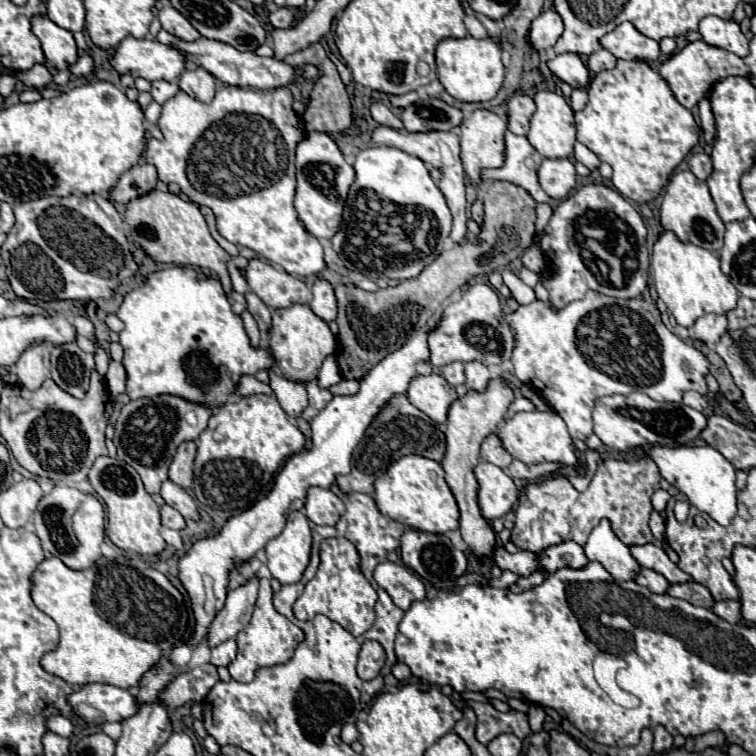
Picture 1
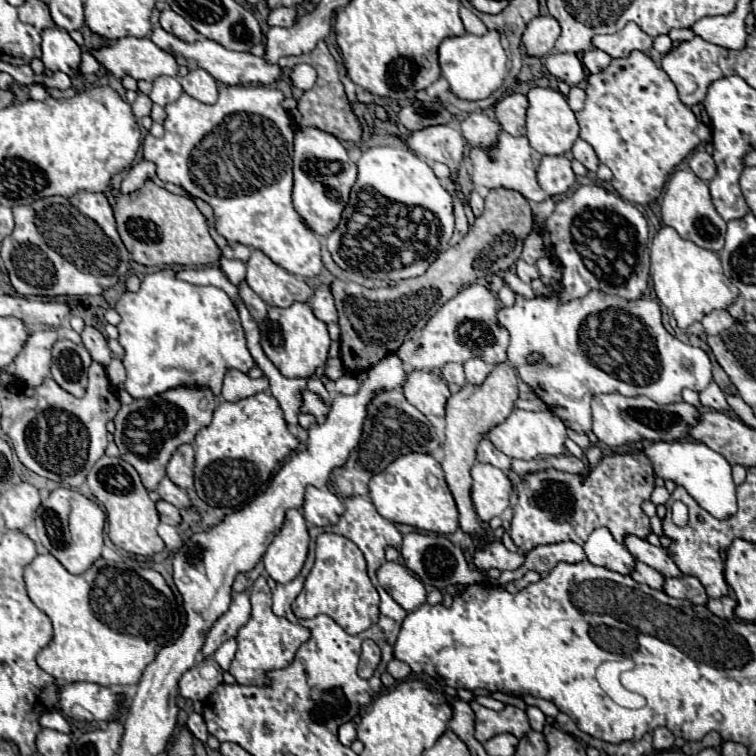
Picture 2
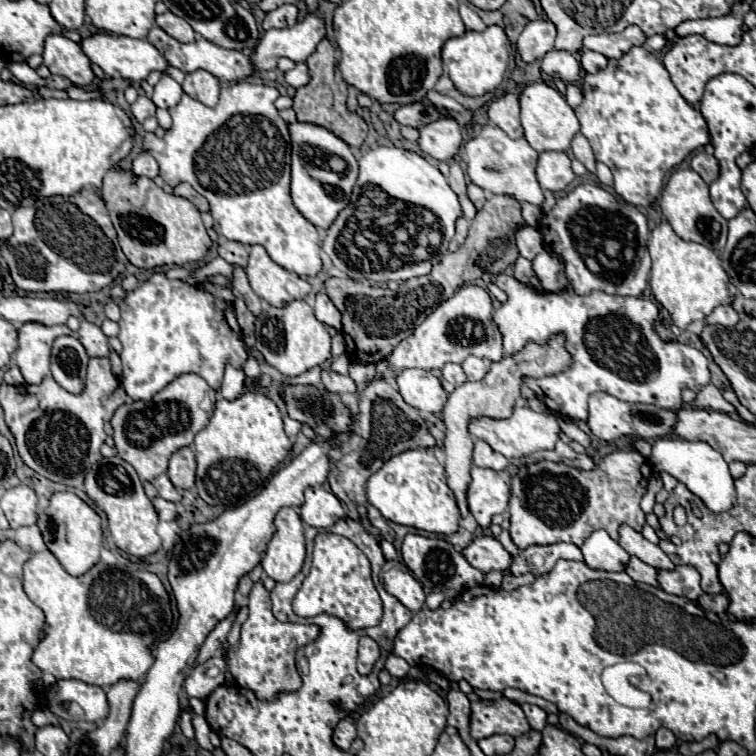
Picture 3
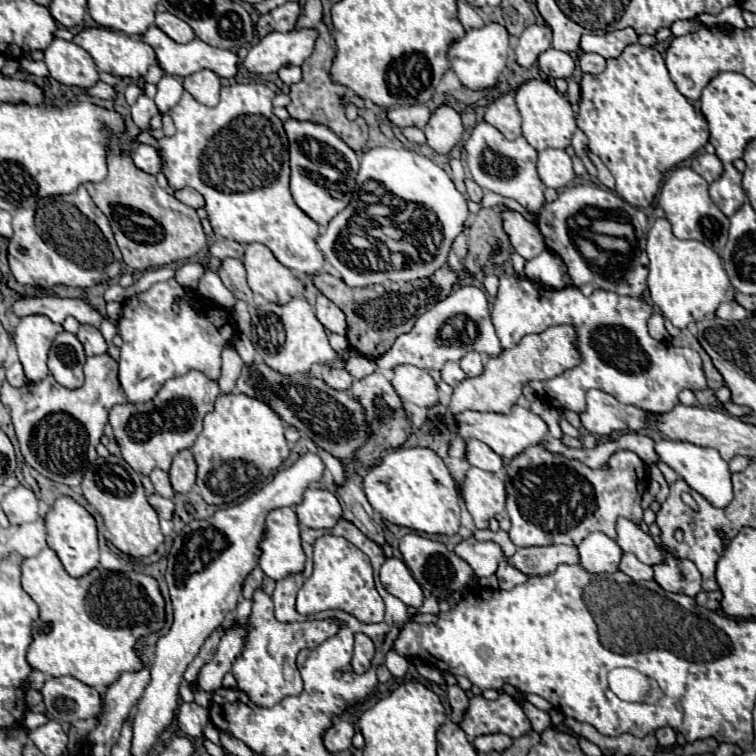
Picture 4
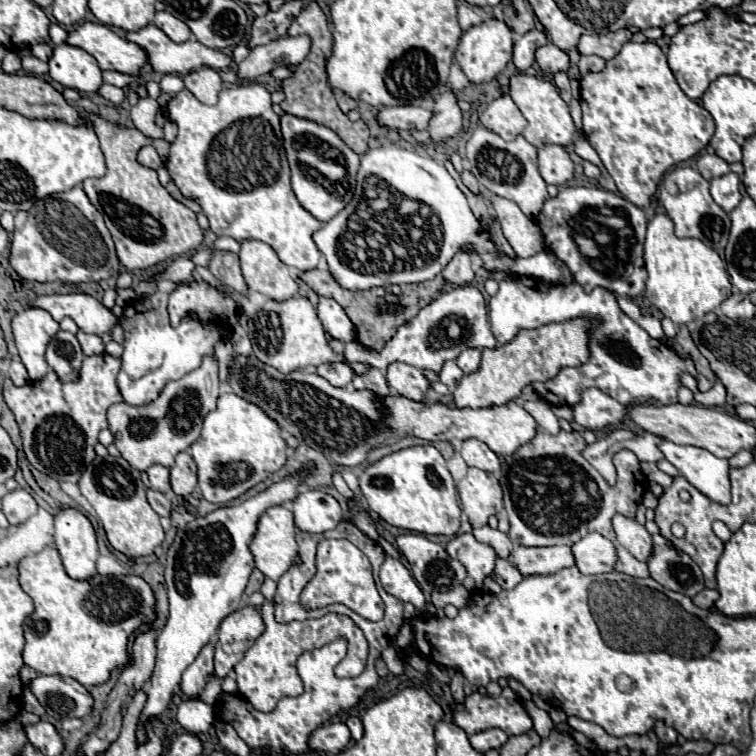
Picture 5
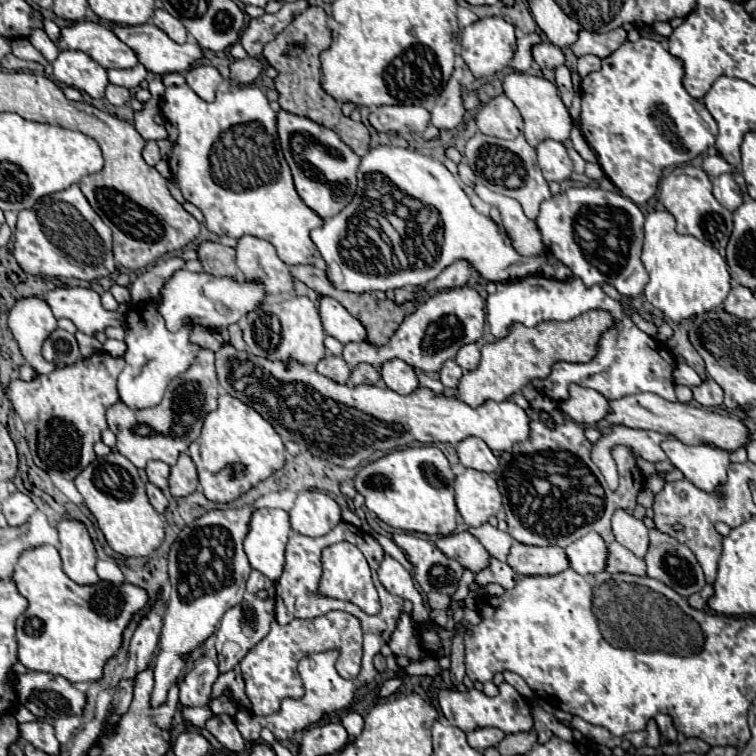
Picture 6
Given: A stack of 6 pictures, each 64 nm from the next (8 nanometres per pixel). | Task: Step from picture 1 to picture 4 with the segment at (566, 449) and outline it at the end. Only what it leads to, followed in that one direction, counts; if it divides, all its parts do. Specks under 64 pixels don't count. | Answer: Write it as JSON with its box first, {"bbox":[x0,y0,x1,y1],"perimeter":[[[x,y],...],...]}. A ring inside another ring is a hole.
{"bbox":[428,406,548,460],"perimeter":[[[514,406],[508,414],[466,410],[466,412],[460,412],[458,416],[450,416],[450,414],[446,414],[446,416],[430,416],[428,424],[430,424],[430,434],[432,436],[442,434],[446,428],[452,428],[450,432],[462,436],[464,440],[476,438],[476,440],[488,444],[498,456],[502,456],[506,460],[518,456],[520,452],[524,452],[532,444],[546,442],[546,436],[548,436],[548,426],[544,424],[544,420],[538,418],[536,414],[532,414],[528,408],[522,408],[522,406]]]}

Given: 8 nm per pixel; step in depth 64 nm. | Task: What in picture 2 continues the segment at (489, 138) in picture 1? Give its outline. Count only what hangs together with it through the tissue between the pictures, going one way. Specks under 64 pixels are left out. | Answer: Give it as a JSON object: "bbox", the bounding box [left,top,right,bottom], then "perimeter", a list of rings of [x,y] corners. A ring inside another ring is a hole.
{"bbox":[460,112,498,146],"perimeter":[[[472,112],[460,126],[462,136],[470,146],[492,146],[498,136],[498,122],[482,112]]]}

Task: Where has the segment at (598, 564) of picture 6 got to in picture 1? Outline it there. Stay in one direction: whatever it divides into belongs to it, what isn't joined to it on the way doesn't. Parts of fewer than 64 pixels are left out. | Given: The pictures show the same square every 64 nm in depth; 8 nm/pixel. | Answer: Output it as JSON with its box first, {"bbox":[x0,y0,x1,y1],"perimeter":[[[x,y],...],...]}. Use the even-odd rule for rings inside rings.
{"bbox":[584,520,640,580],"perimeter":[[[602,520],[590,532],[584,550],[588,560],[600,562],[616,580],[632,580],[640,570],[640,564],[630,554],[630,548],[614,536],[608,520]]]}

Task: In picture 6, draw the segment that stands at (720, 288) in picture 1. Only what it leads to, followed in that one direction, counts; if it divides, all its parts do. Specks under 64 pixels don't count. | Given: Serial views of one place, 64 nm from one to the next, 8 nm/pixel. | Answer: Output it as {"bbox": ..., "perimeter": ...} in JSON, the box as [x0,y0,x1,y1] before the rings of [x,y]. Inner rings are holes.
{"bbox":[642,210,730,322],"perimeter":[[[654,210],[646,214],[642,264],[650,274],[650,282],[644,290],[646,300],[674,322],[720,308],[730,292],[730,272],[726,260],[716,248],[706,246],[698,238],[678,234],[674,216],[668,210]]]}

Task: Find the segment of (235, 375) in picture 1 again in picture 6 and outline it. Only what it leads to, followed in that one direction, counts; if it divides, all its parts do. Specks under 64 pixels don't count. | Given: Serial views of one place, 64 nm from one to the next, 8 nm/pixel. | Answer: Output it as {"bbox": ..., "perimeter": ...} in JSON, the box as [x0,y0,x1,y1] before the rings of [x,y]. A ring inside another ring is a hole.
{"bbox":[118,302,200,410],"perimeter":[[[148,302],[140,308],[132,306],[130,312],[126,314],[128,350],[124,354],[126,366],[118,376],[118,394],[120,394],[120,400],[128,408],[134,408],[134,410],[156,406],[162,400],[164,390],[170,384],[170,380],[176,378],[178,374],[182,374],[192,364],[196,352],[200,350],[198,346],[190,344],[190,340],[188,340],[190,326],[184,326],[174,334],[168,332],[164,328],[164,320],[156,312],[156,306],[158,306],[156,302]]]}

